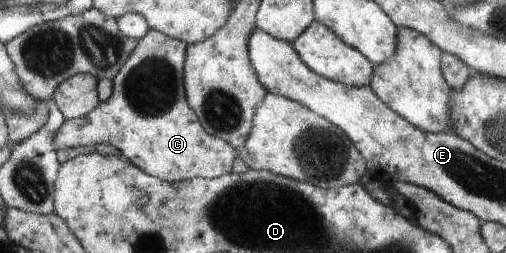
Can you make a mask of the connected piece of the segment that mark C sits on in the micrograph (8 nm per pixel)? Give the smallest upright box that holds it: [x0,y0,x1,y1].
[54,29,239,183]

